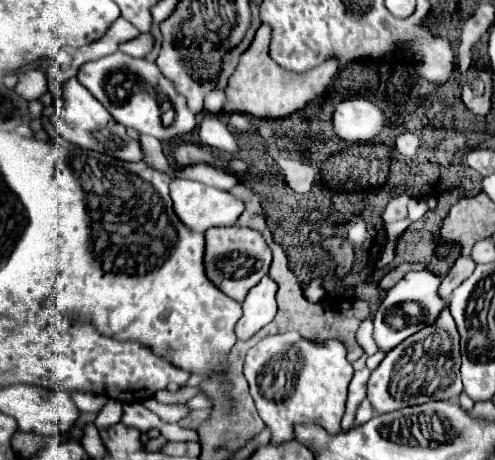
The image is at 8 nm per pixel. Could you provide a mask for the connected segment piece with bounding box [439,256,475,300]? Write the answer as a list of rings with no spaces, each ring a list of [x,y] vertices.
[[[459,256],[453,264],[453,268],[443,276],[441,286],[439,286],[439,298],[449,298],[451,292],[465,280],[471,276],[471,272],[475,270],[475,262],[469,256]]]

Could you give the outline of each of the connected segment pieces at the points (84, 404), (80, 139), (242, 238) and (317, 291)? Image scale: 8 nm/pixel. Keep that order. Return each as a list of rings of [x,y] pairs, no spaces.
[[[71,394],[75,406],[81,410],[81,412],[99,412],[103,406],[105,406],[105,398],[103,396],[97,396],[97,394]]]
[[[69,78],[63,84],[63,110],[57,116],[59,116],[57,132],[61,134],[63,140],[71,144],[77,144],[87,150],[99,150],[99,152],[105,152],[107,148],[107,154],[129,162],[137,162],[143,158],[139,142],[127,138],[125,128],[111,118],[111,114],[103,108],[103,104],[77,78]]]
[[[223,226],[209,228],[205,232],[205,268],[207,278],[215,284],[223,294],[233,298],[235,302],[243,302],[247,292],[267,274],[271,264],[271,250],[265,244],[263,236],[251,228],[241,226]]]
[[[313,280],[313,282],[307,286],[305,296],[307,296],[307,300],[309,300],[309,302],[319,302],[319,300],[325,296],[325,290],[321,288],[319,280]]]

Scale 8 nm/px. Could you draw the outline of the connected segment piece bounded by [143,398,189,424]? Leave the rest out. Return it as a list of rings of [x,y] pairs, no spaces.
[[[145,400],[143,402],[143,406],[147,406],[149,410],[153,410],[163,422],[167,422],[167,424],[175,424],[177,420],[181,420],[189,410],[185,408],[185,404],[181,404],[181,406],[165,406],[165,404],[159,404],[157,400]]]

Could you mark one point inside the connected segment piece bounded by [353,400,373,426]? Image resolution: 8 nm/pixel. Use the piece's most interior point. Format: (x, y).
(363, 413)

